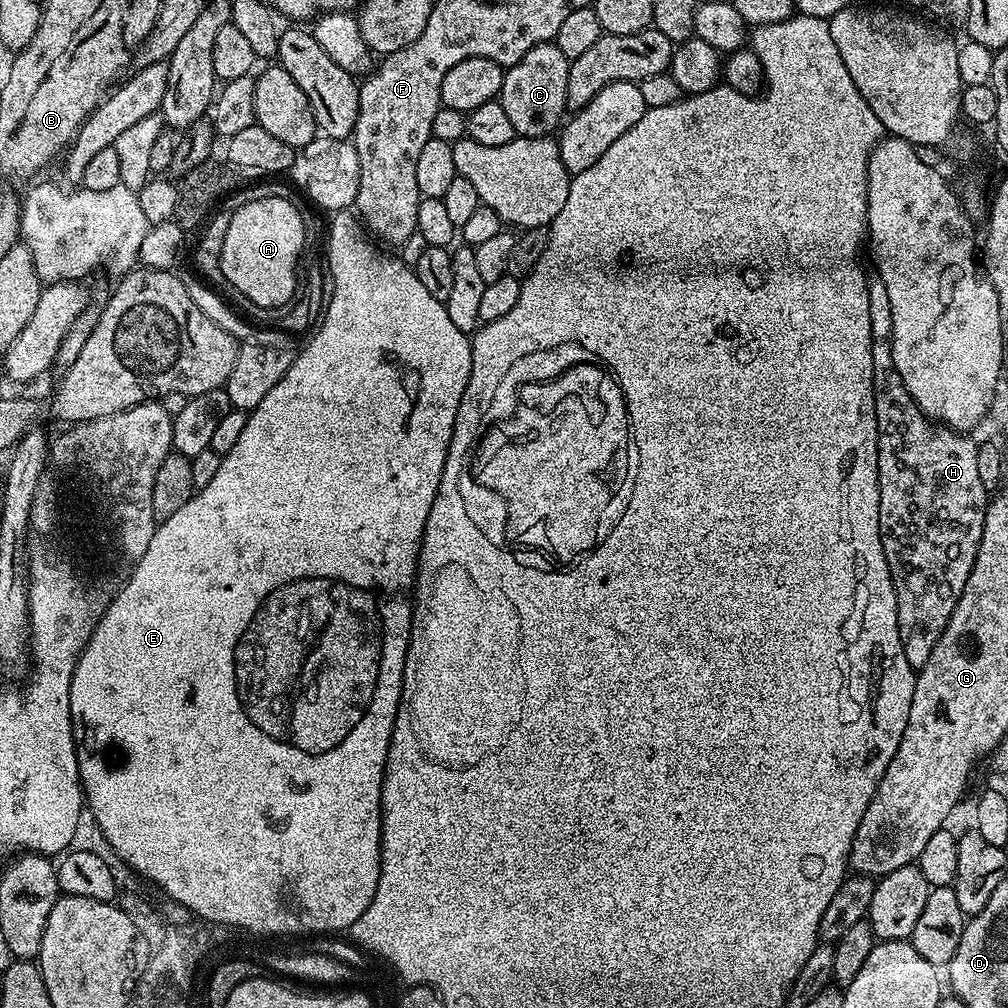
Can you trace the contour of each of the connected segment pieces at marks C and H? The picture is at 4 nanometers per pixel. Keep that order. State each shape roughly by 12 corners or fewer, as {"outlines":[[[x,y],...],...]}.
{"outlines":[[[549,42],[505,71],[517,136],[548,136],[568,108],[566,54]],[[868,281],[880,537],[913,670],[974,570],[977,441],[928,419]]]}

